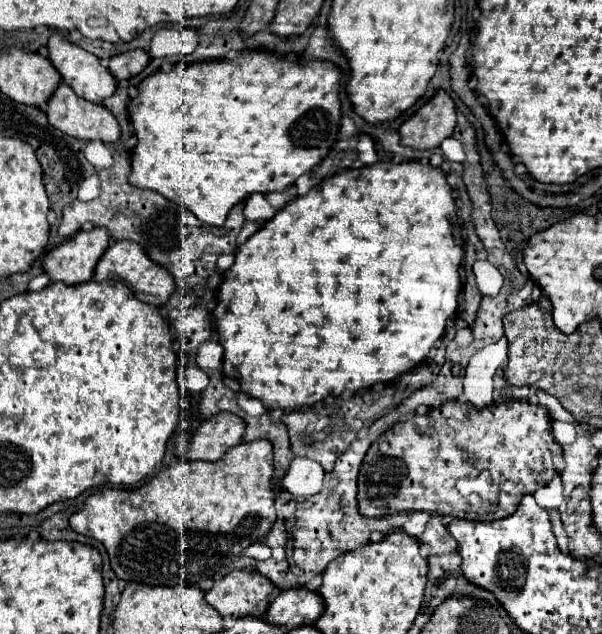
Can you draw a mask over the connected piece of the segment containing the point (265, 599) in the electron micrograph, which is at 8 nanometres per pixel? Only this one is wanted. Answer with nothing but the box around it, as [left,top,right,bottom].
[205,569,275,617]

